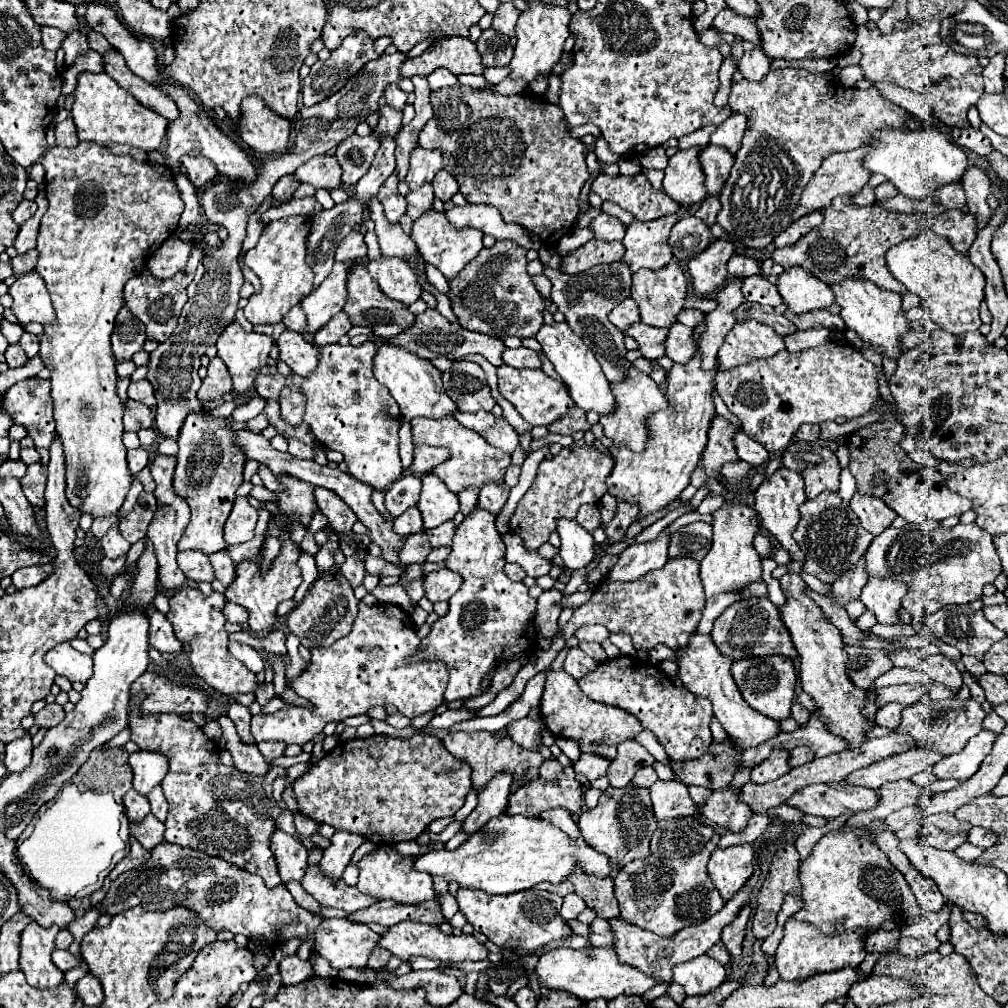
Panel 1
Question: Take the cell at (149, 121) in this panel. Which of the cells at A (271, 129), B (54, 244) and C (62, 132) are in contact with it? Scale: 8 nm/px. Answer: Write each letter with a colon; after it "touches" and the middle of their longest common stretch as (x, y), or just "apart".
A: apart
B: touches (94, 142)
C: touches (75, 128)

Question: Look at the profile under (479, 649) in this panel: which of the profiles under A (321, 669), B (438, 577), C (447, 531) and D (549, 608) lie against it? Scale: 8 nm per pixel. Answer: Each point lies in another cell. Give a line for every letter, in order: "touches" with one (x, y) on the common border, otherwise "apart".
A: touches (431, 661)
B: touches (460, 581)
C: touches (452, 538)
D: touches (535, 617)

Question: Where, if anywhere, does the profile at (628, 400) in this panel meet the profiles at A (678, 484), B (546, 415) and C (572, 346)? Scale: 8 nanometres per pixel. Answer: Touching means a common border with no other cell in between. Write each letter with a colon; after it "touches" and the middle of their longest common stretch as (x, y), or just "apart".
A: touches (648, 428)
B: apart
C: touches (615, 400)

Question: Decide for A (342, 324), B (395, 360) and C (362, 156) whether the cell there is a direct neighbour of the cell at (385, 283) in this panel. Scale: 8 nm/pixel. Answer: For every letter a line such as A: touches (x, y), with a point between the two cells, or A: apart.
A: apart
B: apart
C: apart

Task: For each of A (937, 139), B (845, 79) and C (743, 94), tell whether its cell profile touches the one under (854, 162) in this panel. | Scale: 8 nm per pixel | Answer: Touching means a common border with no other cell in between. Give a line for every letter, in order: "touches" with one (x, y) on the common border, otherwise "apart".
A: touches (865, 156)
B: apart
C: touches (817, 169)

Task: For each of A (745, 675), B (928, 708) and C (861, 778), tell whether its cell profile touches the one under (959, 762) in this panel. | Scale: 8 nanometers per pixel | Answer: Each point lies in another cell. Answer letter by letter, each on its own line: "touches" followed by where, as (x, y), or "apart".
A: apart
B: touches (964, 746)
C: touches (934, 764)

